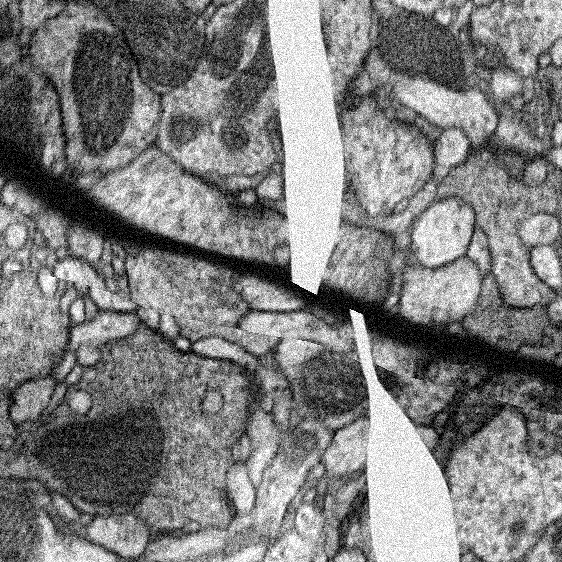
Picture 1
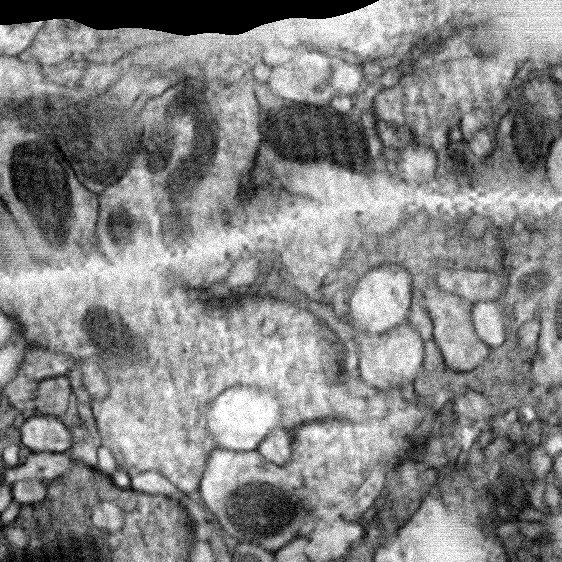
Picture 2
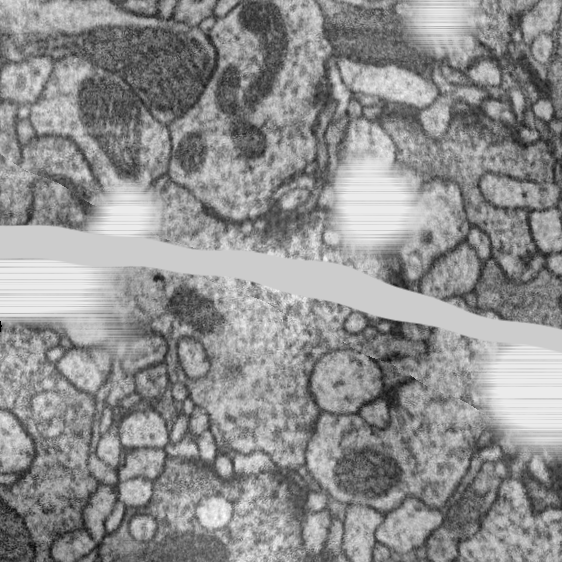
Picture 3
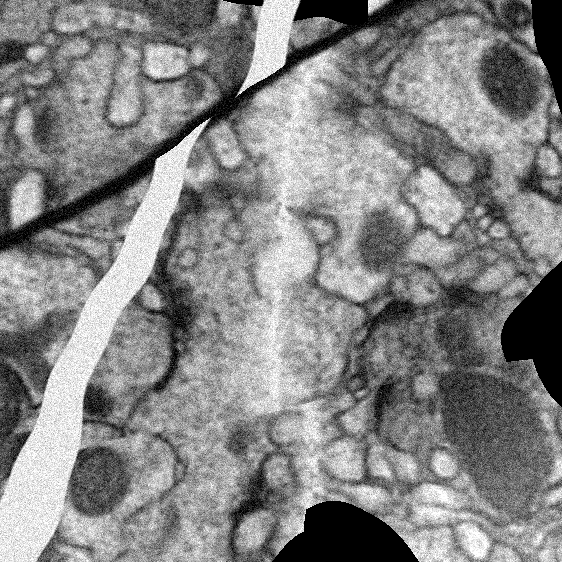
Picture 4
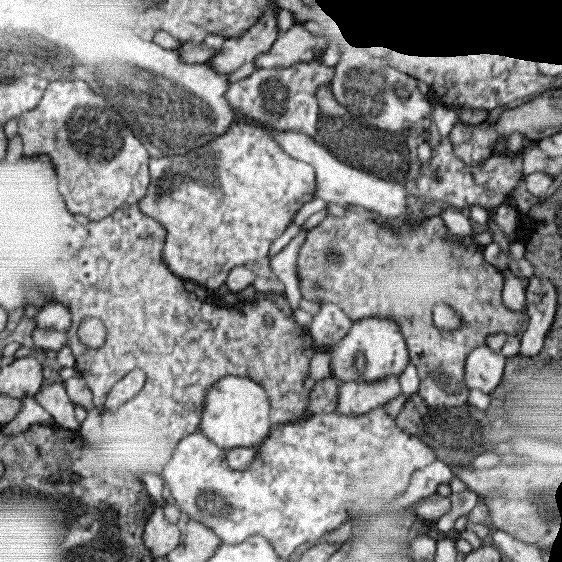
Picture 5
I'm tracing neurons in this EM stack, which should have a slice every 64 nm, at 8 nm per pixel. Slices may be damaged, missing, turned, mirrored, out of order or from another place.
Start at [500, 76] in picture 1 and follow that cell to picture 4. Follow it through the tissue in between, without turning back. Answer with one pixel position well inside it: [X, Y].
[3, 107]

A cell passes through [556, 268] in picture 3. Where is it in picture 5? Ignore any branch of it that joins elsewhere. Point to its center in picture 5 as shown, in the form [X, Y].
[478, 400]

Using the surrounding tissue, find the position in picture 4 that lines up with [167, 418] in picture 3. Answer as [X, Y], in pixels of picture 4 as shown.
[340, 433]

